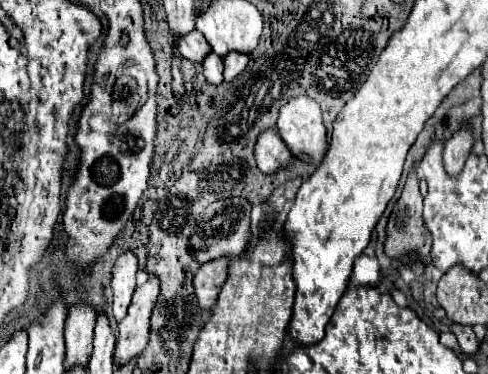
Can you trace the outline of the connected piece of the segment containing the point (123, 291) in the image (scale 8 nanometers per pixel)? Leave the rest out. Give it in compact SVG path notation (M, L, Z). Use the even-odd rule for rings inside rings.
M125 251L117 257L113 265L113 277L111 277L111 287L113 287L113 315L115 321L121 321L127 313L127 307L131 303L131 295L135 291L135 273L139 271L137 257L131 251Z

